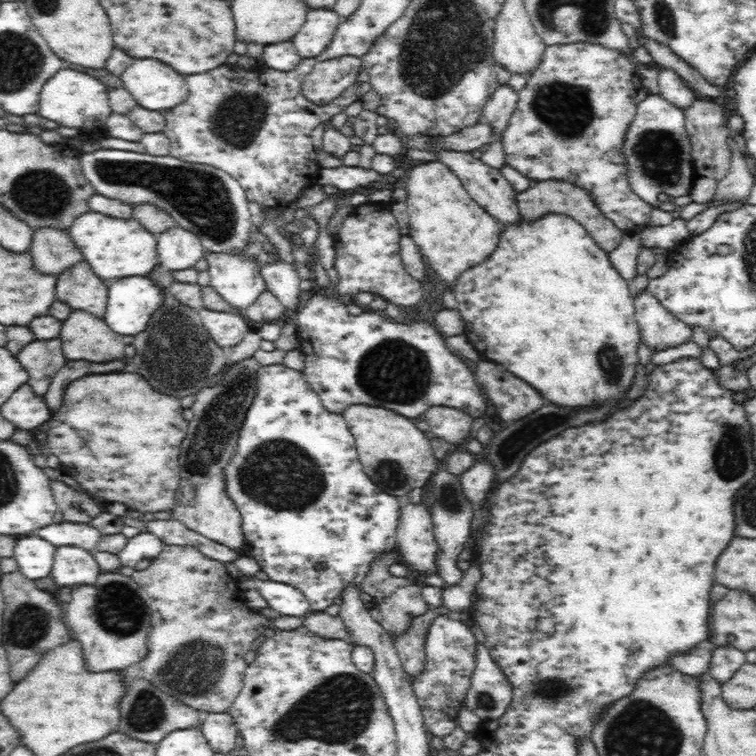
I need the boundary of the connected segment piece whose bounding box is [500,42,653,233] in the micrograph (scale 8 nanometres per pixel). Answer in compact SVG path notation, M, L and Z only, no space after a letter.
M590 42L546 45L540 64L528 76L526 85L518 95L516 110L500 136L505 164L533 182L554 178L582 186L598 203L603 215L625 233L630 233L636 226L648 226L653 205L632 192L626 173L628 169L624 168L624 157L620 153L626 130L636 116L637 106L649 96L640 76L636 76L629 57L611 47Z

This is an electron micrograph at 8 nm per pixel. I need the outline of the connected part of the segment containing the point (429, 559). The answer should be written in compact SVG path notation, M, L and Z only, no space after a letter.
M406 504L400 510L397 524L397 552L402 560L416 572L436 572L434 560L438 548L434 548L434 531L431 513L424 504Z

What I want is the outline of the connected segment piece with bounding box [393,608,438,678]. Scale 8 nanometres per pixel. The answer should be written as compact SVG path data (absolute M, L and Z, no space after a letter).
M429 608L426 614L410 622L410 628L406 632L393 636L393 643L400 657L402 668L410 678L424 670L424 642L429 626L436 617L438 614L434 612L433 608Z

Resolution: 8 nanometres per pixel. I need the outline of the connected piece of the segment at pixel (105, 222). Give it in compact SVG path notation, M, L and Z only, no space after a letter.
M89 210L76 218L68 232L81 256L92 266L92 272L102 280L147 276L159 263L157 236L144 229L134 218L114 218Z

